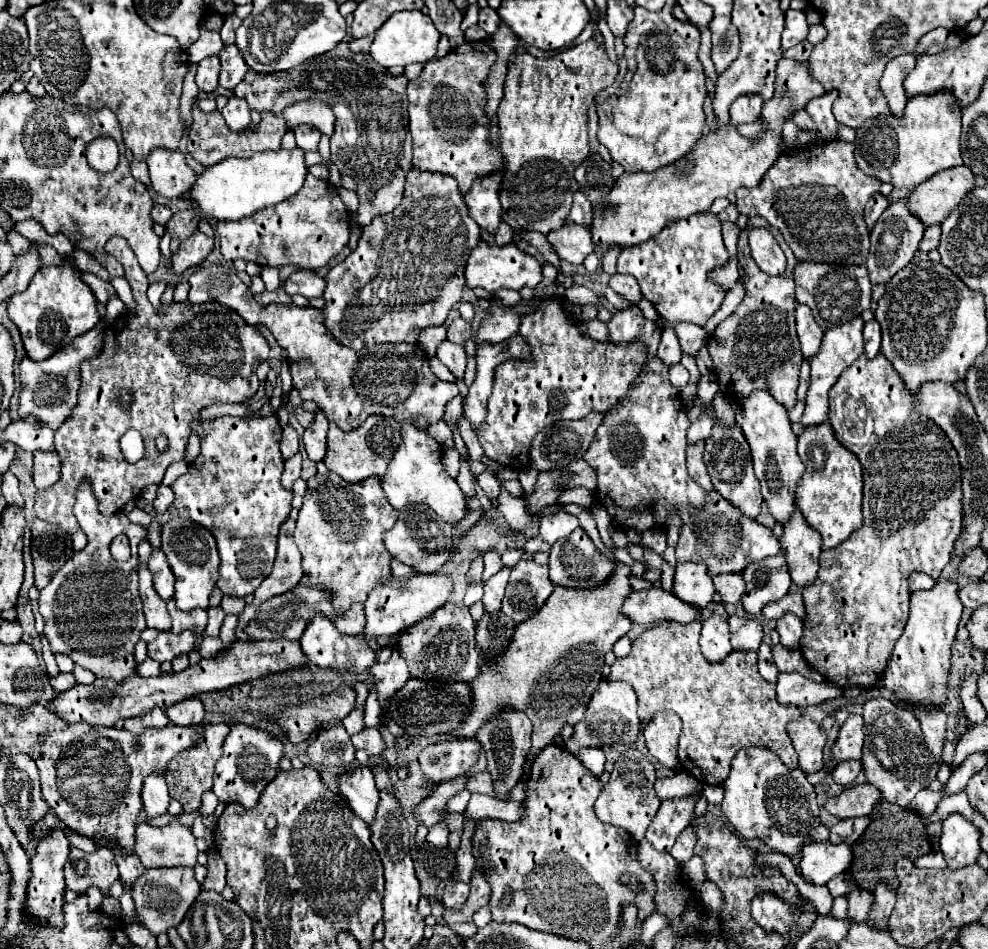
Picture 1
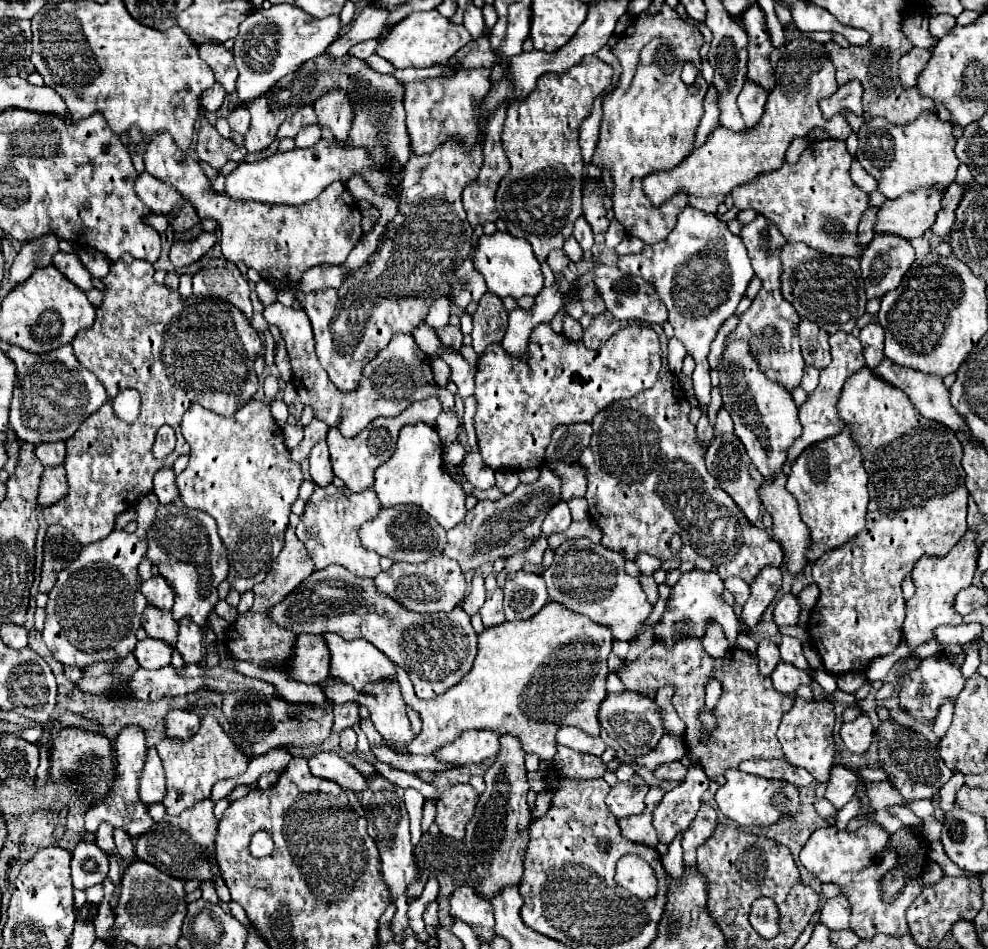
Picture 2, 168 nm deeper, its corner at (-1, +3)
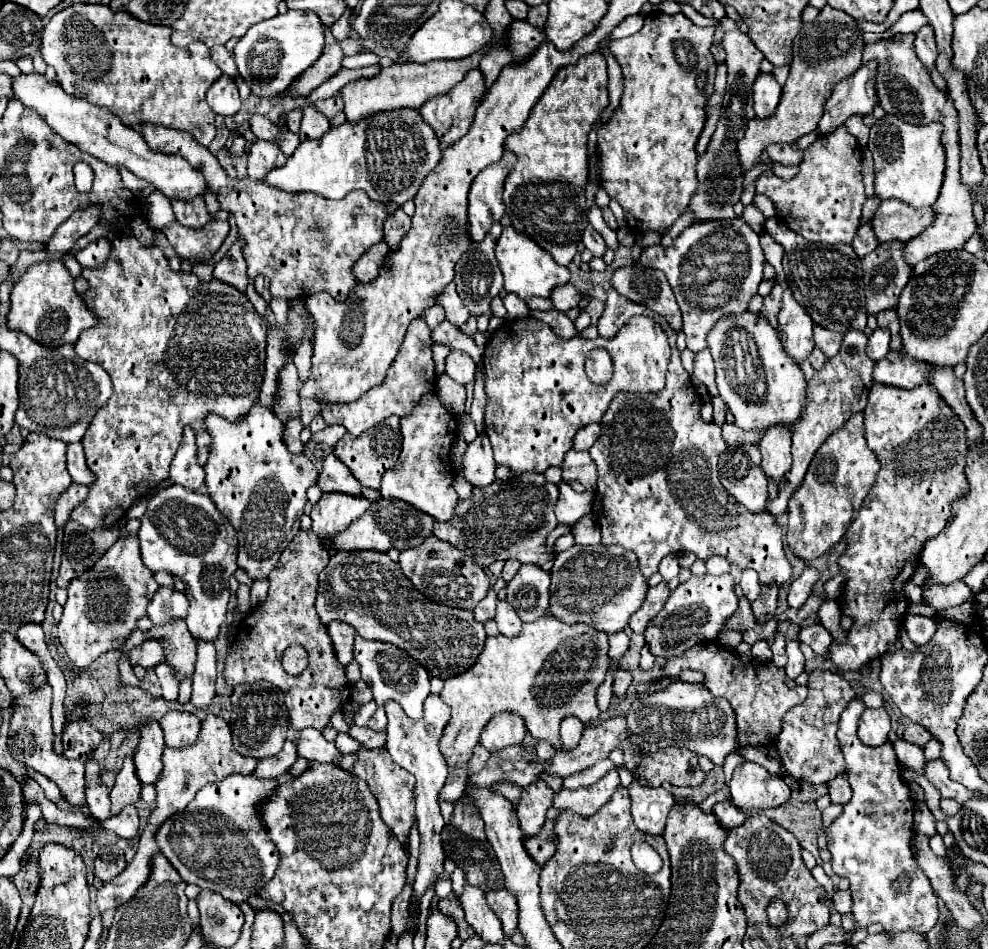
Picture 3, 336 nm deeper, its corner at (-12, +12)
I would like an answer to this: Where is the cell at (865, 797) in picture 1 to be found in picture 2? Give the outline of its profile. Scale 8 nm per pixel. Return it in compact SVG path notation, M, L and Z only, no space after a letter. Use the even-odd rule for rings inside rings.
M823 797L823 799L819 799L819 801L815 803L815 811L817 811L823 819L837 815L837 807L835 807L835 805L831 805L825 797Z

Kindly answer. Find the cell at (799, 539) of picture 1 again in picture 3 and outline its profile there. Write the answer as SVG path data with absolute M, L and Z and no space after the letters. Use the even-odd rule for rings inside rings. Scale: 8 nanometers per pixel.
M774 426L768 432L764 432L760 444L762 452L762 468L766 476L770 476L776 484L784 480L784 472L792 466L792 454L790 454L790 428L788 426Z

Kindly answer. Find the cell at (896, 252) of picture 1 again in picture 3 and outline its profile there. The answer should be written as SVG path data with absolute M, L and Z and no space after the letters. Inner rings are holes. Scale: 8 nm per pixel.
M902 242L880 244L880 248L862 260L868 316L896 308L898 298L910 280L910 268L904 264L902 246Z

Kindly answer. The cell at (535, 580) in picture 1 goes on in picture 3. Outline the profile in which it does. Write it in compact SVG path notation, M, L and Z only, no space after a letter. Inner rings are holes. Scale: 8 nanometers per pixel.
M524 564L506 586L506 600L518 612L522 622L534 622L548 610L550 574Z

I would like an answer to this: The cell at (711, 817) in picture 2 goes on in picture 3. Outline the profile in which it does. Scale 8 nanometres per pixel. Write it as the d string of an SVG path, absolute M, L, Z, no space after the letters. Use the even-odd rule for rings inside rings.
M730 800L714 804L714 814L718 816L720 824L722 824L726 830L732 830L732 828L744 824L744 820L746 820L746 814L740 812Z

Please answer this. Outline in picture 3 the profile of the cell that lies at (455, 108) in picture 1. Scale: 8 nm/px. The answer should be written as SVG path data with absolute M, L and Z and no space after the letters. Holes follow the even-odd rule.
M472 70L472 72L468 72L464 76L464 80L460 84L456 84L456 88L452 88L444 96L428 100L420 108L420 114L424 116L424 120L428 120L428 124L432 126L432 130L440 138L440 142L444 146L450 146L468 132L468 128L470 128L470 124L474 120L474 112L476 112L482 96L484 96L484 76L482 76L480 70Z

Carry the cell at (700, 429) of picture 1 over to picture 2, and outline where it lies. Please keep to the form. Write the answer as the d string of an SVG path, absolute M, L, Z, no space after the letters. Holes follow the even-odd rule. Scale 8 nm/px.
M685 207L677 217L677 227L667 239L645 245L639 253L621 255L617 269L629 275L637 275L651 283L669 311L669 323L675 329L675 337L693 355L696 367L693 371L693 391L701 407L711 401L711 377L707 353L715 339L715 333L727 317L731 317L745 293L747 283L753 277L753 267L743 241L727 229L715 213L705 213L695 207Z

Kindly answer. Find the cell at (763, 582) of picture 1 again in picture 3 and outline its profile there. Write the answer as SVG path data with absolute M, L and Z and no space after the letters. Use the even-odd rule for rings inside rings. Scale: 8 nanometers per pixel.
M762 586L760 596L752 602L752 612L758 624L768 622L774 612L776 612L776 598L778 598L778 588L776 586Z

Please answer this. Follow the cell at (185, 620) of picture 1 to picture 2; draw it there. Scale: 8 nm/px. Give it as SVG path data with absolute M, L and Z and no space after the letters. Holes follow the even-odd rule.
M189 617L181 619L179 623L179 639L175 649L185 657L185 663L201 663L203 659L203 627L189 621Z

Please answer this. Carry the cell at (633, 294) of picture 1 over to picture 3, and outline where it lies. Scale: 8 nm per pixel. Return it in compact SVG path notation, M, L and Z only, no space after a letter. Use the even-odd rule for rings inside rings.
M628 266L620 268L612 276L612 286L622 294L628 296L632 302L644 304L652 312L664 316L674 332L682 328L682 314L676 304L674 292L660 270L642 268L642 266Z

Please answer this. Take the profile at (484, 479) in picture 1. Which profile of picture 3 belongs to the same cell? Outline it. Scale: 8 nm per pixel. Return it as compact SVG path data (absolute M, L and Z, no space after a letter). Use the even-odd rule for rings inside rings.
M480 432L476 436L476 440L468 444L468 448L460 460L460 474L472 486L488 486L496 478L494 470L496 470L496 462L492 456L490 440L484 432Z

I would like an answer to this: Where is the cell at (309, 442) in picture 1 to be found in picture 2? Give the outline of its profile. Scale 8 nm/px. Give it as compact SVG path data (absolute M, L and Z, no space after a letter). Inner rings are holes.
M319 441L313 445L309 453L309 463L311 463L311 477L317 485L329 485L333 481L333 471L331 471L331 461L329 461L329 447L327 441Z

